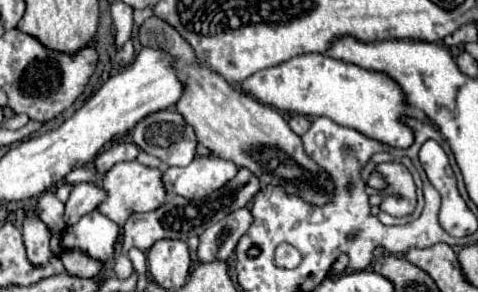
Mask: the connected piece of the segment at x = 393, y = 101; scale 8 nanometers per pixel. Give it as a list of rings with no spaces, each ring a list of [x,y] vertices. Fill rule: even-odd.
[[[301,54],[277,66],[259,70],[241,82],[241,90],[277,110],[303,116],[327,116],[341,126],[359,130],[373,140],[393,148],[409,148],[413,132],[399,122],[405,114],[401,88],[381,72],[369,72],[355,64],[335,60],[323,54]]]

